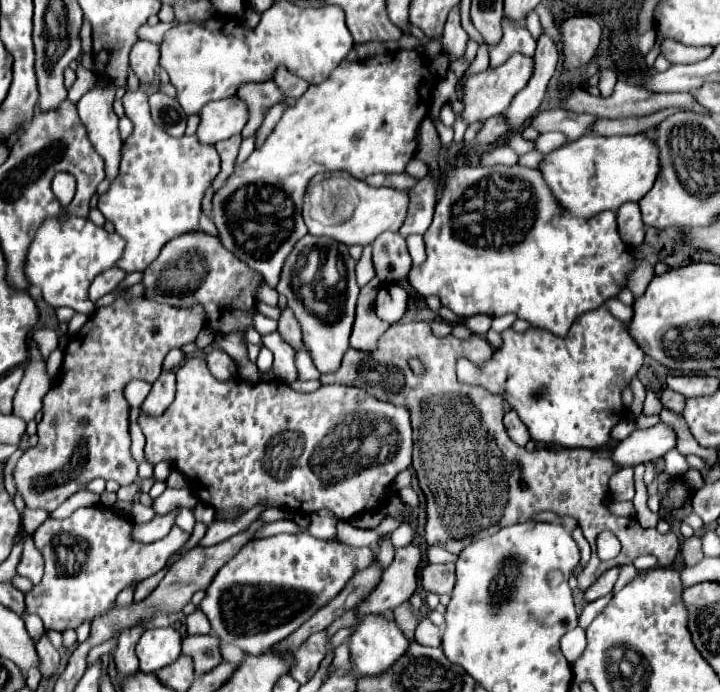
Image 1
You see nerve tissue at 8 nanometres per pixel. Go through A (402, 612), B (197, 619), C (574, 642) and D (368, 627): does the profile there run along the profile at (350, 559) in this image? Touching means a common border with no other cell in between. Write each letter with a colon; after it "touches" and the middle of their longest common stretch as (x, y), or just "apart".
A: apart
B: touches (207, 618)
C: apart
D: apart

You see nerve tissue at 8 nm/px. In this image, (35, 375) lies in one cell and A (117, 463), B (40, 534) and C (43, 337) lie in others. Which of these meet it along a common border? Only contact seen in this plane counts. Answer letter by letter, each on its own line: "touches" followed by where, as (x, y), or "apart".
A: touches (44, 397)
B: apart
C: touches (38, 350)

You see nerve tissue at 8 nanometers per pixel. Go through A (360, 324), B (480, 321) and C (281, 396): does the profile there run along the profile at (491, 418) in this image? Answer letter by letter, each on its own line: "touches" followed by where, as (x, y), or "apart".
A: touches (376, 343)
B: touches (479, 334)
C: touches (385, 401)

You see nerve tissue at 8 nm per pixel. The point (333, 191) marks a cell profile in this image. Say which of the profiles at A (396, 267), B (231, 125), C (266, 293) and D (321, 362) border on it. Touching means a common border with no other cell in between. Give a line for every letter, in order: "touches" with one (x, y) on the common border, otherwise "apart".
A: touches (382, 233)
B: apart
C: apart
D: touches (329, 237)

